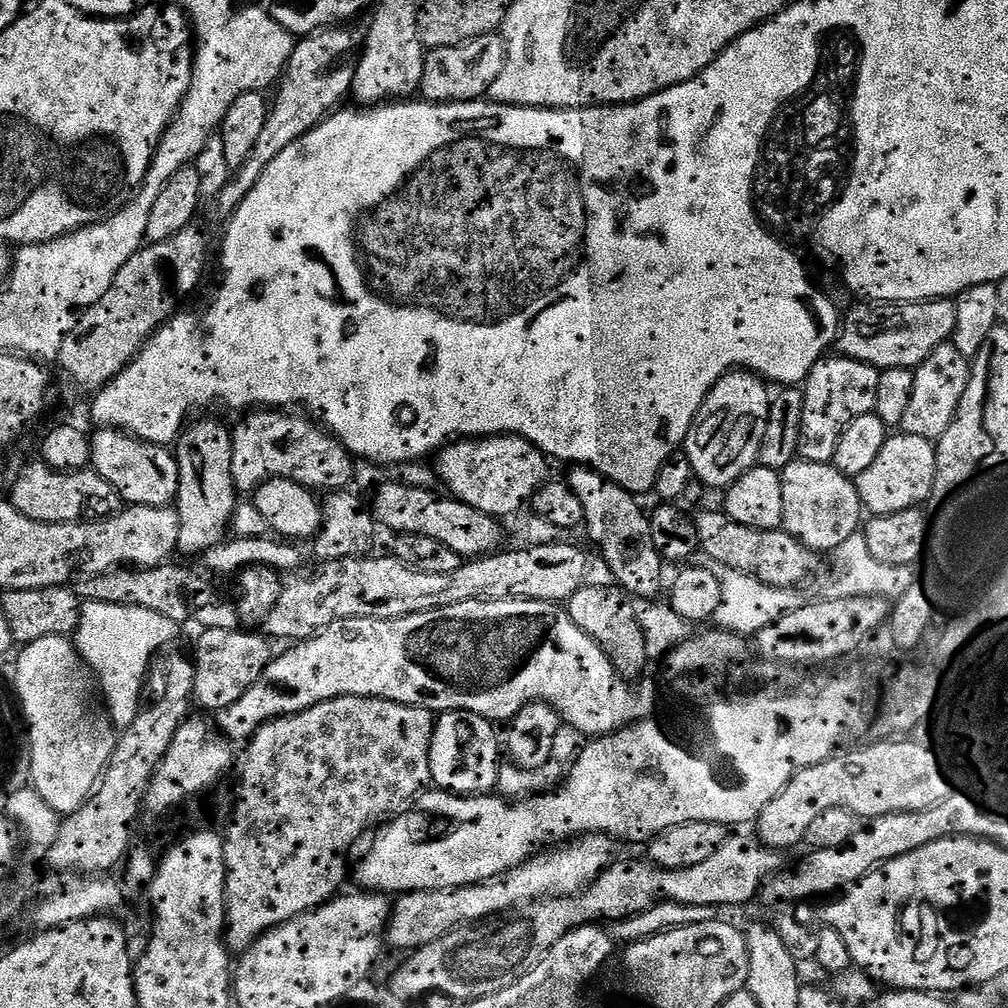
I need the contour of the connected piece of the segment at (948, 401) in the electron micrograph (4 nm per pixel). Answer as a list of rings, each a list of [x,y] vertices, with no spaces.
[[[949,342],[938,346],[938,350],[934,350],[934,354],[930,354],[930,358],[926,358],[926,362],[915,369],[915,373],[914,394],[900,428],[905,436],[917,436],[935,442],[942,438],[942,434],[946,434],[946,430],[950,430],[950,422],[954,422],[958,402],[962,402],[962,394],[966,394],[972,366],[970,360]]]

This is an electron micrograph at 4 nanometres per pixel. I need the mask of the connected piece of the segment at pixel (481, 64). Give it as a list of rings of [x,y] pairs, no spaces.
[[[500,34],[481,36],[478,40],[470,40],[466,44],[459,44],[453,48],[431,49],[424,58],[419,95],[425,101],[433,104],[461,104],[467,100],[479,100],[487,97],[494,78],[498,78],[504,58],[504,37]]]

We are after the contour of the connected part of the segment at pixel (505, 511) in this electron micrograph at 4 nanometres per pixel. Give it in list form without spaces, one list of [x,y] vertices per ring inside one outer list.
[[[482,436],[479,438],[460,438],[449,442],[435,453],[434,476],[445,484],[447,495],[460,500],[466,506],[474,506],[474,510],[482,510],[482,514],[505,518],[512,516],[520,507],[527,505],[541,484],[549,479],[548,464],[544,453],[521,436]]]

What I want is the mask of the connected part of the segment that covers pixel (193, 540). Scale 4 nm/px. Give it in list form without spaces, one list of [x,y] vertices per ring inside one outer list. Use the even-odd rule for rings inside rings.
[[[200,420],[197,424],[189,423],[180,433],[180,439],[174,445],[176,469],[180,485],[174,501],[178,514],[177,549],[188,556],[206,554],[216,545],[225,543],[230,532],[232,511],[238,506],[238,493],[232,481],[232,434],[216,420]]]

